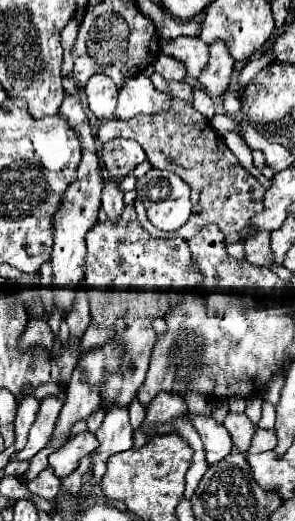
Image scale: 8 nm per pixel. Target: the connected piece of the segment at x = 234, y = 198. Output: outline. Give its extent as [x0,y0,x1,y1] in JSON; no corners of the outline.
[98,97,264,241]

